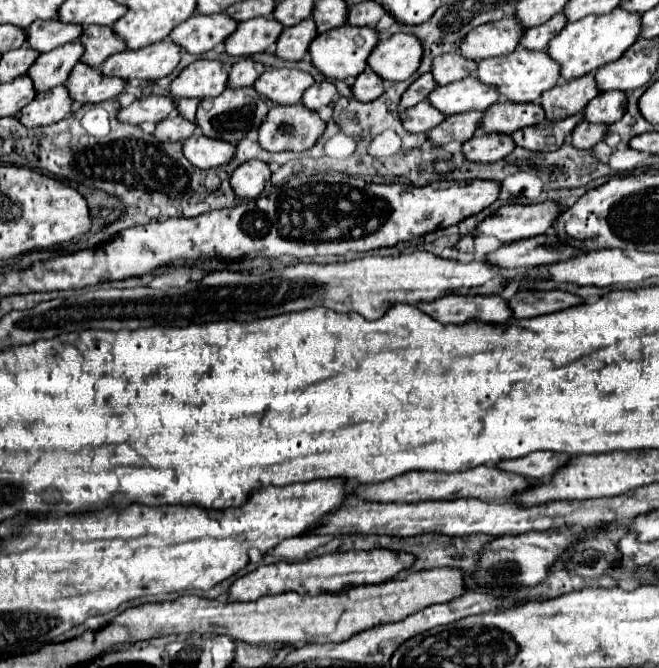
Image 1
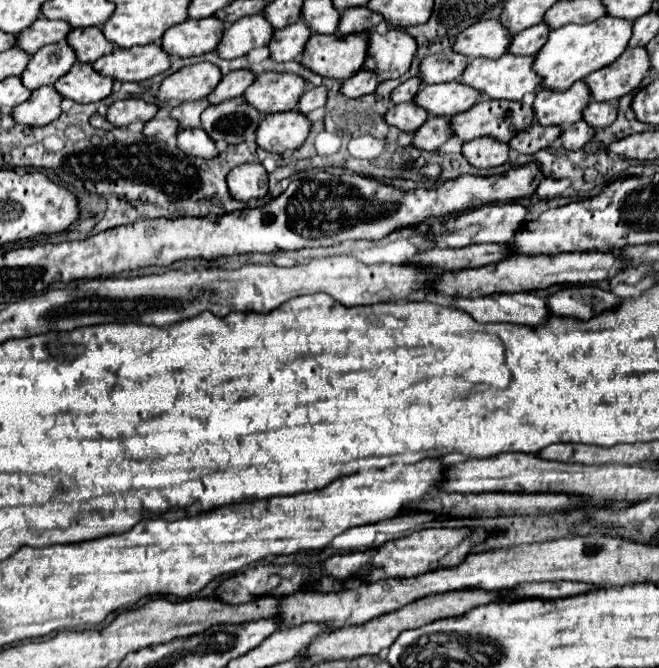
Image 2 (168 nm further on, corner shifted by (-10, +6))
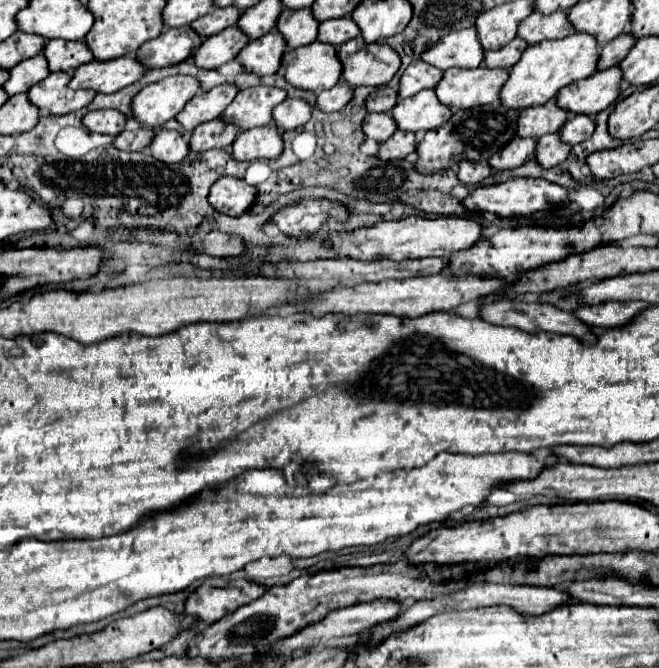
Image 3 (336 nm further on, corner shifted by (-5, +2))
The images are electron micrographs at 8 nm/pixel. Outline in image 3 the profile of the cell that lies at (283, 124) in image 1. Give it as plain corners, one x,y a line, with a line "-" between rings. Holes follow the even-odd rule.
274,124
262,128
250,128
238,134
238,140
232,146
234,160
270,160
278,158
284,152
282,132

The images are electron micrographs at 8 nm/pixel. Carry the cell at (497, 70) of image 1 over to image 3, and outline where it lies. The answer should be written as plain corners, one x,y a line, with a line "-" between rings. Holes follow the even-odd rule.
448,68
436,86
436,96
442,104
456,108
474,108
496,104
502,84
510,78
506,68

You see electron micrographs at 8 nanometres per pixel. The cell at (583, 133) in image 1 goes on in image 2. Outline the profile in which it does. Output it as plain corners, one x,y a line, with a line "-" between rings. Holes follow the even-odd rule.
581,120
567,128
561,128
559,140
565,150
581,150
587,142
593,140
593,134
595,132
591,132
591,128
587,128
587,124
583,124
583,120

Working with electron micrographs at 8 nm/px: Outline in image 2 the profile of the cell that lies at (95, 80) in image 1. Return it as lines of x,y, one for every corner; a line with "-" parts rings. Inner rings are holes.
75,62
71,70
55,80
53,88
65,98
79,104
99,102
111,94
113,80
107,80
105,76
99,76
89,64

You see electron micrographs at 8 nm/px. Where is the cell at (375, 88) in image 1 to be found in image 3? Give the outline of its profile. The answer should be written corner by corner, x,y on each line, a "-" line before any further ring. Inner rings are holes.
340,80
334,88
322,90
318,94
316,106
322,112
336,112
336,110
344,108
352,100
352,96
354,96
354,88
350,84
346,84
346,80

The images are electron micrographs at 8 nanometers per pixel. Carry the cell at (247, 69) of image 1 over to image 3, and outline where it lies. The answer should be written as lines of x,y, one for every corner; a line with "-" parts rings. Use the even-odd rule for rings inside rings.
220,84
210,92
198,92
184,110
176,116
176,120
184,126
184,130
192,132
198,124
218,118
226,106
236,98
238,88
234,84

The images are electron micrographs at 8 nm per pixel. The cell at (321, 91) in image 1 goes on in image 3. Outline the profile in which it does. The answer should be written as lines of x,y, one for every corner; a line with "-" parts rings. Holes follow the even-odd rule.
286,98
276,106
276,126
282,130
300,128
312,118
312,110
312,104
302,98

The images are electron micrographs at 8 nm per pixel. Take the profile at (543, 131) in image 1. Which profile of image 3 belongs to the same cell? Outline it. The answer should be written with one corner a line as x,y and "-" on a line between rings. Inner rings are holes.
514,136
510,144
506,144
502,150
498,150
488,162
494,170
508,170
508,168
518,168
526,160
534,156
534,138
520,138

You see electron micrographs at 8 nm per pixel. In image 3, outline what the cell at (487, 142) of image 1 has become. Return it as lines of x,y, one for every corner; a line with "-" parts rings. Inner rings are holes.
462,160
460,170
458,170
458,178
460,178
460,182
466,184
466,186
476,186
476,184
480,184
486,176
490,176
490,172
492,172
490,164
484,164
484,162
474,164
472,160

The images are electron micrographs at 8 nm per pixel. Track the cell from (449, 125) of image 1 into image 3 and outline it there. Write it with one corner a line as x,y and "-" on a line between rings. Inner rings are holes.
398,130
390,140
386,140
380,146
378,158
382,160
398,160
398,158
406,158
408,154
414,152
414,144
418,142
414,132
402,132

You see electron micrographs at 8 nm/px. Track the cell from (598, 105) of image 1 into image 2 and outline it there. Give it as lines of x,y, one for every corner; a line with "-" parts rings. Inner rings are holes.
589,102
587,108
583,110
583,120
593,130
607,128
609,124
613,124
615,118
617,118
617,108
613,104
595,104
595,102

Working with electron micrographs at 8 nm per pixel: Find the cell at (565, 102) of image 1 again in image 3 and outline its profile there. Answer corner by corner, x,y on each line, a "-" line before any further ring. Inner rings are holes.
554,100
542,106
530,106
520,112
518,136
540,138
544,134
558,132
566,120
568,120
568,112
562,112
562,108
554,104

